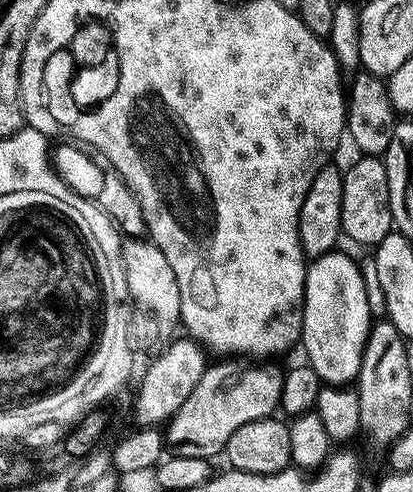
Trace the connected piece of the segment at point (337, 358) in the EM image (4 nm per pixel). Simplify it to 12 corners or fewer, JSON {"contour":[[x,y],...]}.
{"contour":[[308,262],[299,345],[325,385],[361,370],[371,314],[361,265]]}

